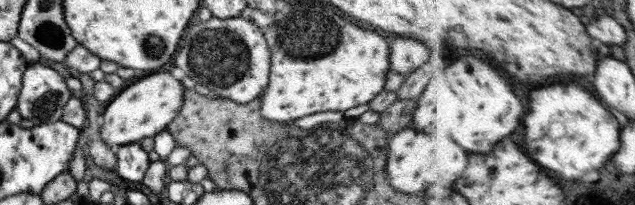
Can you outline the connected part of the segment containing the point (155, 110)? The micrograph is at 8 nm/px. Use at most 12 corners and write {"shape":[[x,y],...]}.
{"shape":[[167,72],[129,82],[102,106],[107,146],[140,143],[177,116],[184,86]]}

